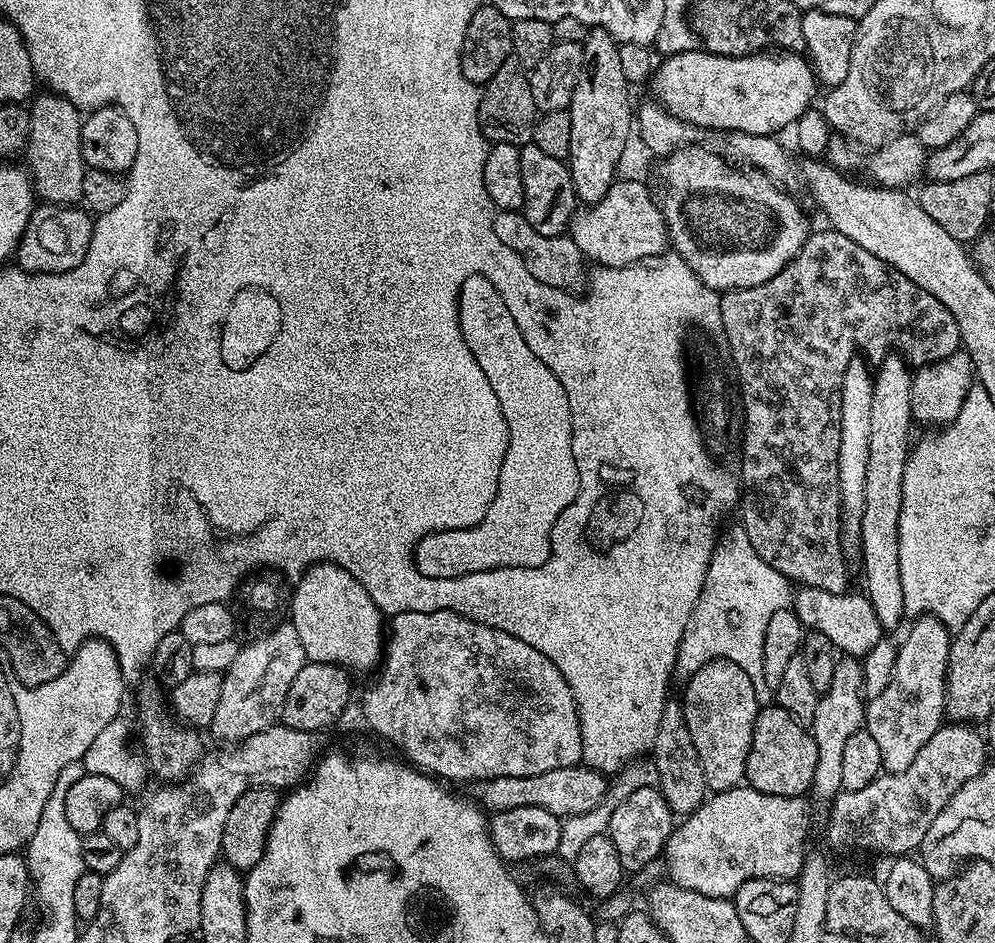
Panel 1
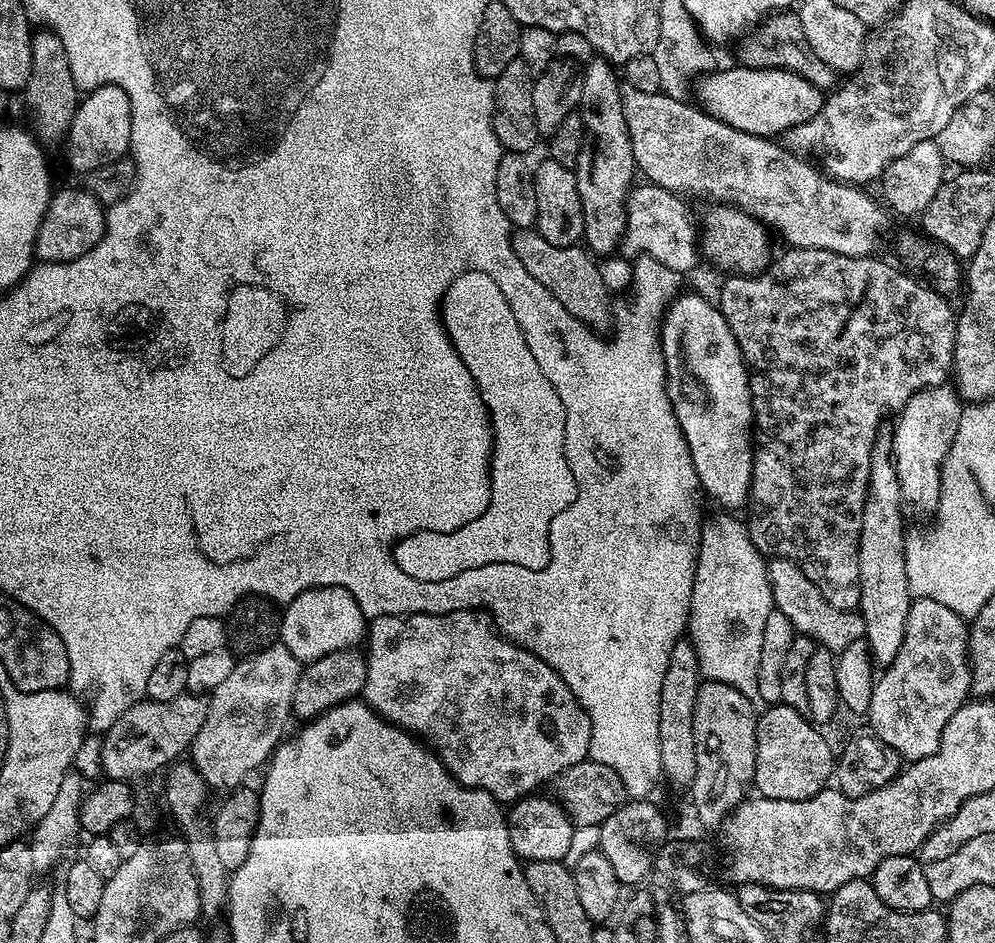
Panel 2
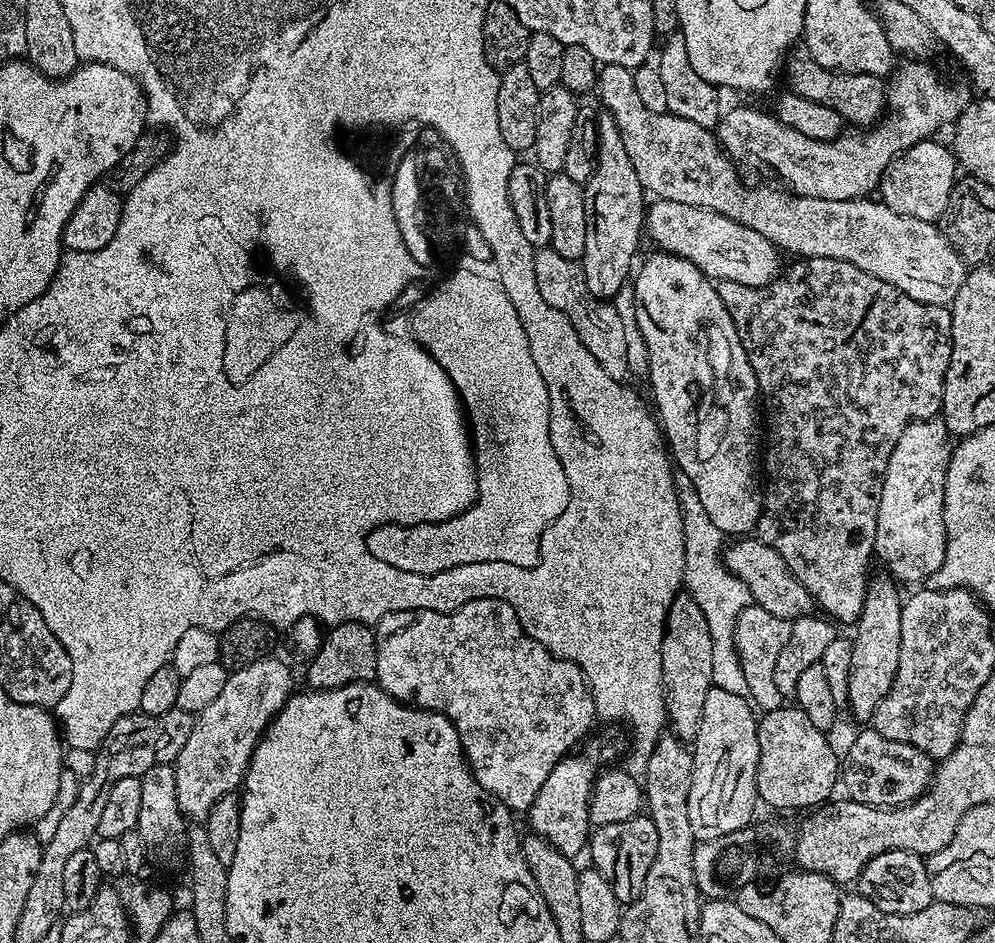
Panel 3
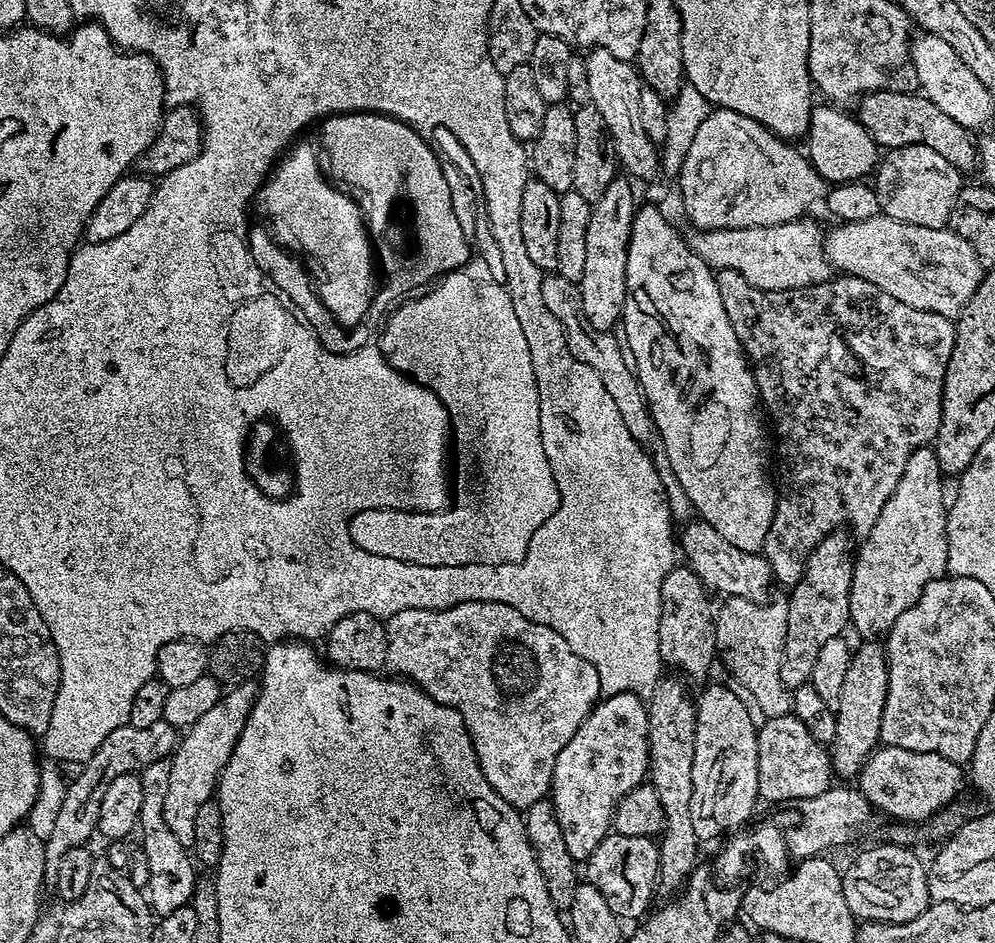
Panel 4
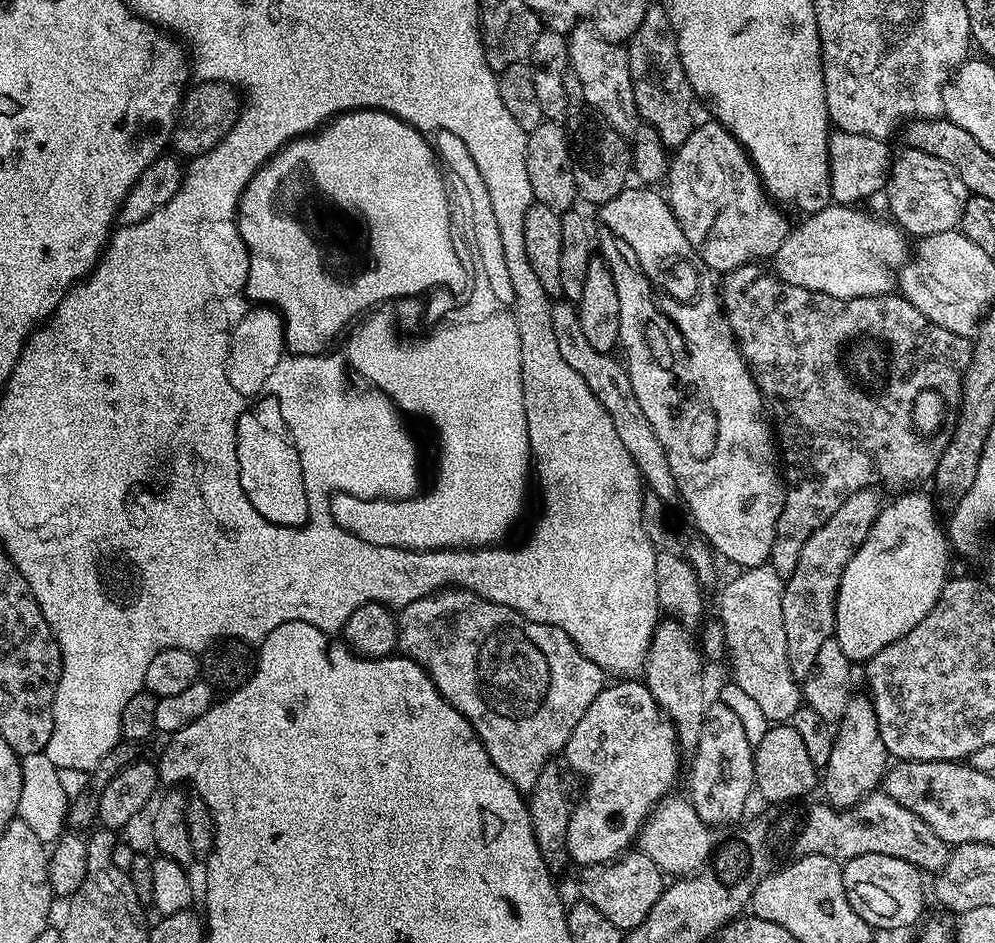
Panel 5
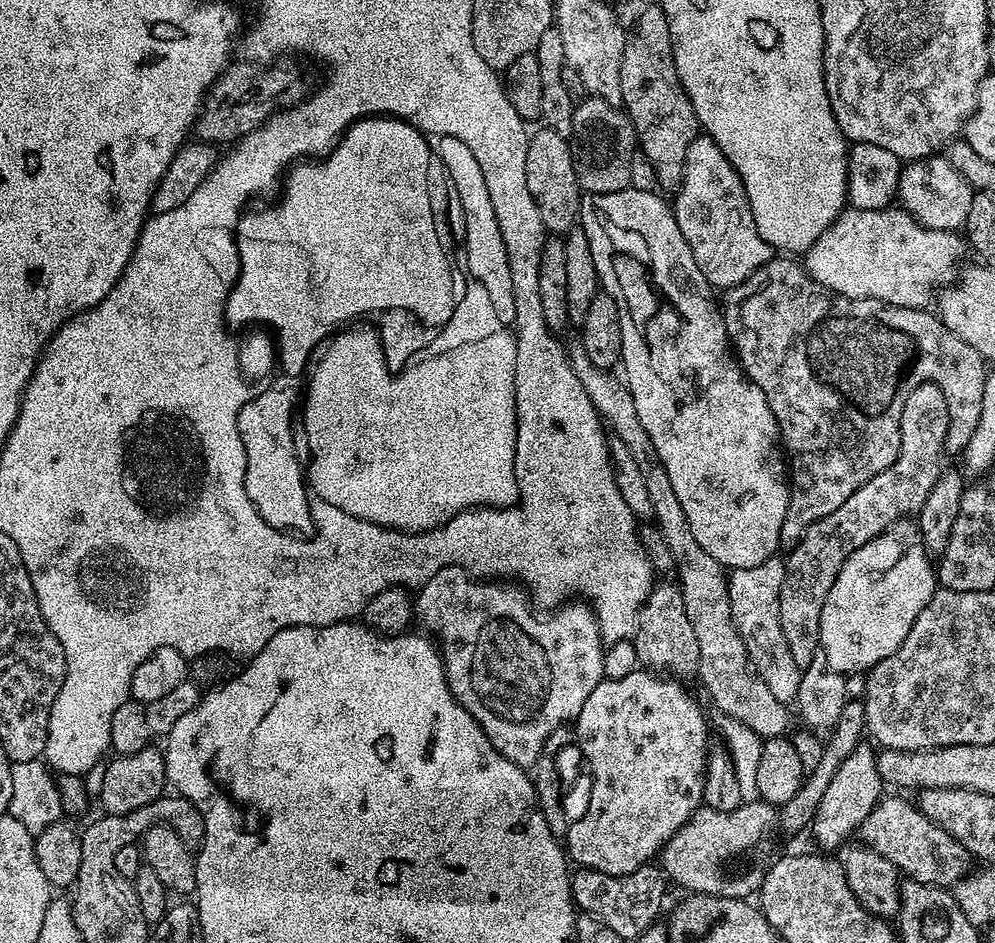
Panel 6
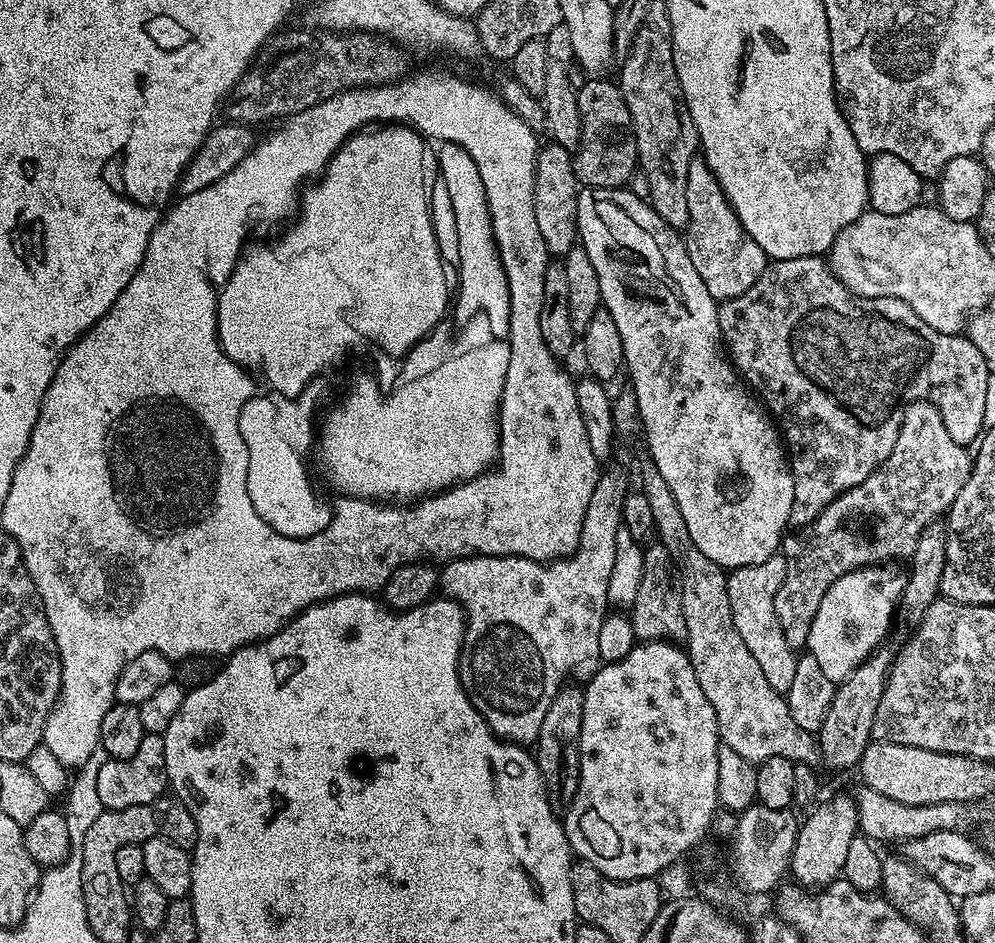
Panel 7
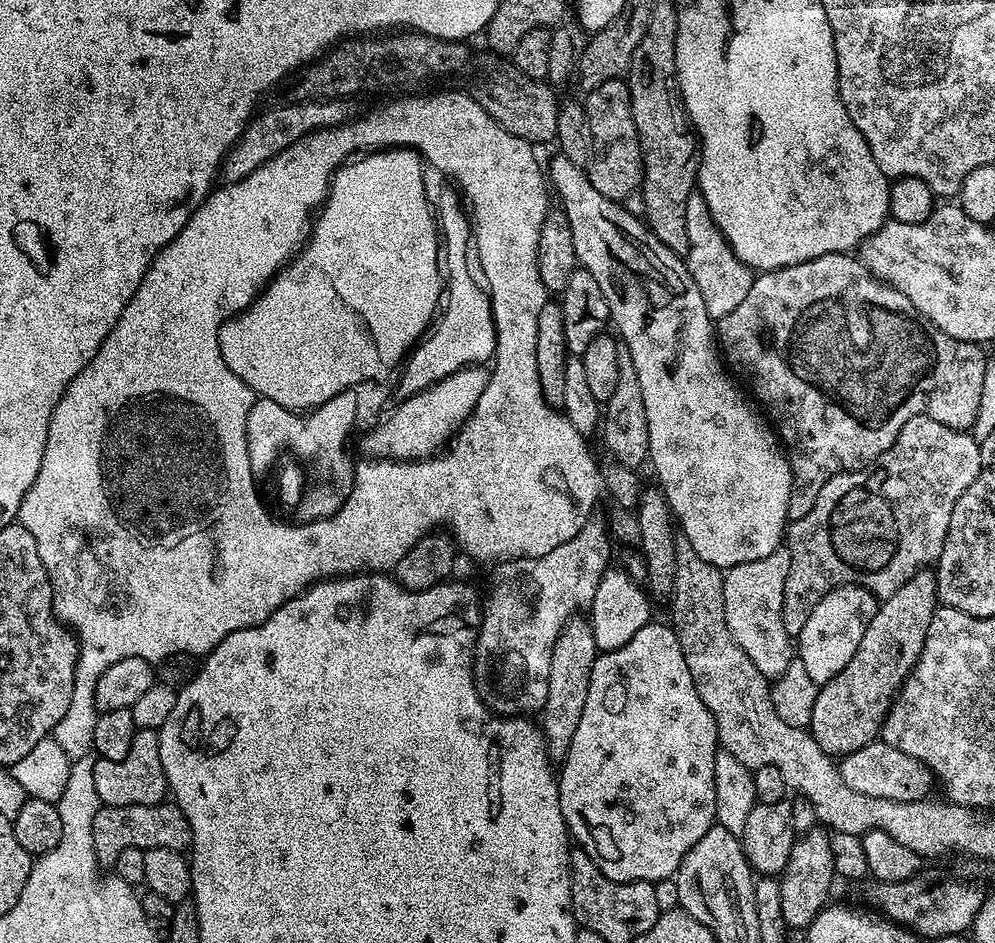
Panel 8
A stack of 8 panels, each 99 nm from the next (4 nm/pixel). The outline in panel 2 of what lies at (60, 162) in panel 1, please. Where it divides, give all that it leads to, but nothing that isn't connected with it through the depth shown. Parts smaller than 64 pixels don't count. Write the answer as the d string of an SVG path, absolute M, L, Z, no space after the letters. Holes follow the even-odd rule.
M40 30L33 35L30 78L27 86L22 90L23 96L28 103L28 112L32 115L31 127L35 135L45 145L56 144L59 140L61 143L68 135L76 106L82 99L82 92L76 87L74 74L70 74L70 62L66 58L66 50L56 37L56 33L51 30Z

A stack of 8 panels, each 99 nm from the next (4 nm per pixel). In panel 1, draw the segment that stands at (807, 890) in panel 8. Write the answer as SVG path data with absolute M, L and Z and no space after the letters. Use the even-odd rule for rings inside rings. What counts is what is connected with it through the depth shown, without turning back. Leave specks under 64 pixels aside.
M889 354L879 361L878 367L875 369L874 379L872 382L872 401L870 402L870 459L866 461L866 498L864 499L864 509L862 510L862 534L860 535L860 554L858 563L864 567L864 588L868 600L874 606L874 614L878 614L878 622L886 630L892 630L900 624L900 619L905 619L906 613L904 610L904 599L902 598L902 570L898 566L898 538L900 537L900 511L902 510L902 502L904 495L902 494L902 474L906 468L908 454L910 451L910 439L908 435L914 429L914 421L912 419L912 377L913 369L910 367L907 360L899 354Z

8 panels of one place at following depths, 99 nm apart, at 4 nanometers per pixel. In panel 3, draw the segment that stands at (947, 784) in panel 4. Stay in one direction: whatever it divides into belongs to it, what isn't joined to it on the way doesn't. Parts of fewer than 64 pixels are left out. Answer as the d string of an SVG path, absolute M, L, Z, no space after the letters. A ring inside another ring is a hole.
M875 730L860 732L852 740L848 753L842 756L842 788L845 788L847 799L863 804L873 804L876 808L898 808L902 804L908 804L916 800L924 792L927 792L934 775L934 761L931 756L922 750L910 746L906 742L894 742Z

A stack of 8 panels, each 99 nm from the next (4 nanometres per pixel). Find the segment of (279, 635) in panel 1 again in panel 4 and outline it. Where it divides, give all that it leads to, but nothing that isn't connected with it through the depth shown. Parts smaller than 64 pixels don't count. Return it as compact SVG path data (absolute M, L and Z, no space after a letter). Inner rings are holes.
M252 682L229 687L222 699L179 737L179 743L170 756L170 788L163 803L162 817L170 832L186 849L191 849L194 842L194 818L198 814L198 806L213 799L222 770L234 754L234 746L246 726L246 718L257 695L257 685Z

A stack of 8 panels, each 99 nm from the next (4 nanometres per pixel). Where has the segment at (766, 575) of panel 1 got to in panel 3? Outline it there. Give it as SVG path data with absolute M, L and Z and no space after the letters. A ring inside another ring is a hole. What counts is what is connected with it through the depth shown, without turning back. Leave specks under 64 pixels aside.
M687 482L676 489L680 514L682 516L682 534L684 535L684 582L683 587L688 595L698 602L702 614L706 614L706 626L710 626L710 642L714 642L714 674L712 683L722 690L730 690L730 694L738 694L751 701L750 685L746 682L746 674L742 674L742 662L734 642L734 626L738 626L738 614L746 610L752 603L750 590L746 584L735 576L724 565L722 555L726 547L726 537L714 522L710 522L710 514L702 510L702 502Z

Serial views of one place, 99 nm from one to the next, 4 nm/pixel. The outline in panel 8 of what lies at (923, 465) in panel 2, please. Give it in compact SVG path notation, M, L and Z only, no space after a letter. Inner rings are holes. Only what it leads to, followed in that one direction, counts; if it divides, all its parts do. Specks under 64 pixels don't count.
M843 584L841 588L830 590L814 606L806 626L802 626L798 637L798 658L806 666L806 674L818 686L830 683L833 678L854 658L870 622L878 607L878 597L872 589L855 584Z

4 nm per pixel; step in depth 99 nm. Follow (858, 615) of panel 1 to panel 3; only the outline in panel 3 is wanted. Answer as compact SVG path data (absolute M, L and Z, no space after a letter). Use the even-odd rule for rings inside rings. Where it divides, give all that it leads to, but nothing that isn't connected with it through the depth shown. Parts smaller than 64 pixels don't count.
M740 538L729 543L722 555L724 565L746 584L746 590L750 590L752 595L752 603L762 606L762 610L775 614L777 618L791 621L809 615L813 611L814 601L812 595L806 590L806 586L798 582L790 566L786 566L782 554L766 546L766 542L755 538Z

